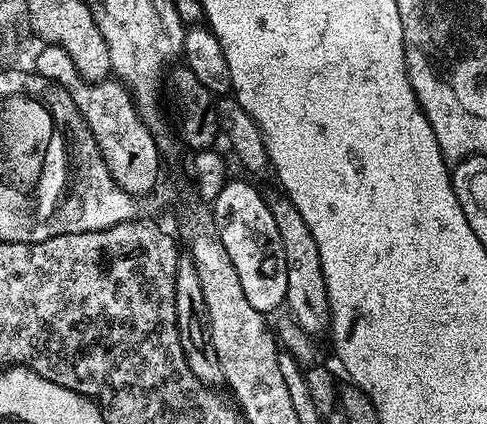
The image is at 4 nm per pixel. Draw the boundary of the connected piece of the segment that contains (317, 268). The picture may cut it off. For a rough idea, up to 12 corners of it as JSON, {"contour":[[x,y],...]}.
{"contour":[[290,198],[268,204],[288,267],[285,308],[305,333],[331,328],[316,239]]}

